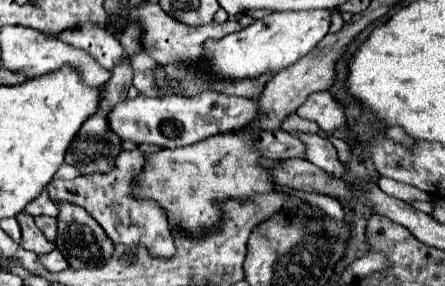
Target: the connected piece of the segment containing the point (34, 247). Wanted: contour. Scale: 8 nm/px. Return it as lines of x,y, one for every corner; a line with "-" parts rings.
20,213
16,219
18,219
20,227
22,227
22,243
20,243
20,245
22,245
24,249
30,249
30,251
34,251
34,253
38,253
38,255
44,255
44,253
50,253
50,251
56,249
56,245
50,243
50,241
42,235
42,231
38,231
38,227
36,227
32,215

